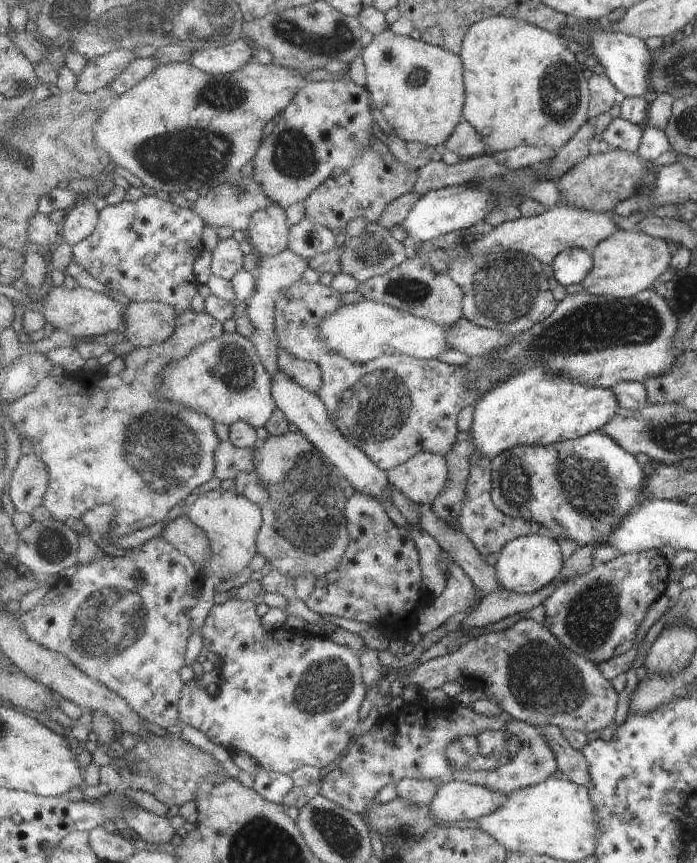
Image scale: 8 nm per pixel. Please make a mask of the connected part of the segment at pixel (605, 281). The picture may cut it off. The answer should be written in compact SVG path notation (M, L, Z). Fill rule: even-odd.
M640 230L618 231L593 250L594 270L581 286L586 292L604 298L634 298L641 292L652 289L655 280L671 266L673 248L669 242L648 236Z

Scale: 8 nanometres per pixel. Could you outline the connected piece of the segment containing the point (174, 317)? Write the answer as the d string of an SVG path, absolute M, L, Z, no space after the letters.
M159 302L133 303L126 307L126 326L119 333L135 347L151 347L169 341L176 334L179 313Z

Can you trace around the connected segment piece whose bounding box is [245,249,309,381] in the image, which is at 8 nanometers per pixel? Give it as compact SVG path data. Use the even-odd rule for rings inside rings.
M285 250L281 255L275 257L260 257L259 279L257 279L256 292L245 302L246 315L253 327L250 342L255 346L264 366L274 377L278 374L278 337L274 324L276 318L276 305L281 299L282 293L297 284L303 278L305 270L309 268L309 260L302 258L293 250Z

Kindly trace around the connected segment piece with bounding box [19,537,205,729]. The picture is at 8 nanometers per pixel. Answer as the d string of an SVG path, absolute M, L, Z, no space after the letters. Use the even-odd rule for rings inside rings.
M156 537L148 540L140 547L127 550L127 554L121 558L113 558L102 554L102 556L89 564L78 564L77 574L70 578L61 579L49 590L44 600L41 600L33 610L23 612L19 615L22 626L26 629L30 638L38 644L50 650L62 653L67 656L76 666L79 666L90 678L105 684L110 690L117 692L143 719L159 727L171 728L181 723L179 716L179 700L183 692L183 678L181 678L181 668L185 667L185 650L191 638L191 618L188 616L189 610L197 606L199 596L203 590L204 574L196 568L193 560L181 553L175 545L170 544L163 537Z

